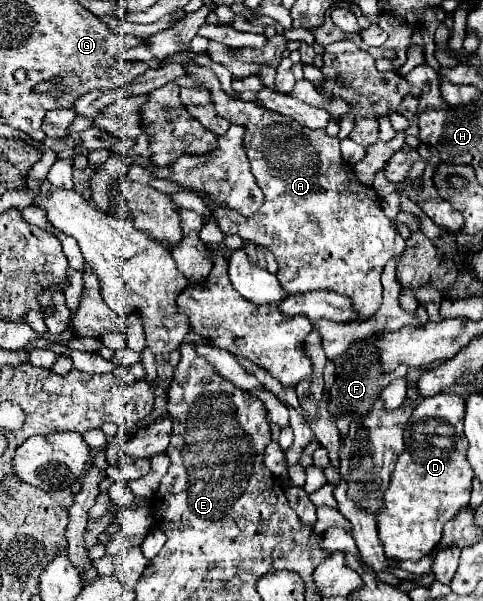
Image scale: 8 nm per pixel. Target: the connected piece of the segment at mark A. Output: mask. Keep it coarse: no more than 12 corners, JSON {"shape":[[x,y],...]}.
{"shape":[[232,100],[264,192],[224,234],[268,246],[288,294],[328,288],[362,322],[406,242],[340,138]]}

